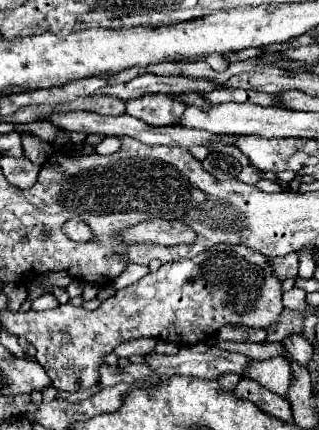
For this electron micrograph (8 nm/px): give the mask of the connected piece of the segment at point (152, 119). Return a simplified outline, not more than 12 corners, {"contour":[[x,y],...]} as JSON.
{"contour":[[169,95],[127,101],[127,113],[151,125],[177,125],[185,103]]}

